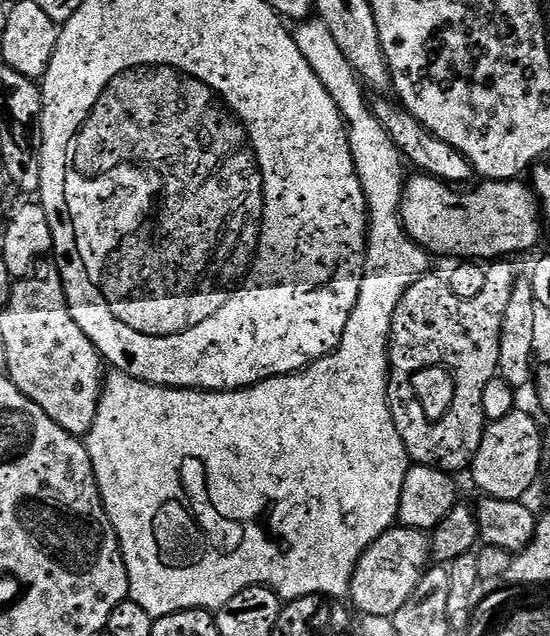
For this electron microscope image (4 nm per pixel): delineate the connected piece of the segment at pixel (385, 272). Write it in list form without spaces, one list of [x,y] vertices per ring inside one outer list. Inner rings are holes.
[[[309,17],[297,27],[300,28],[295,28],[294,38],[298,53],[306,57],[306,65],[314,69],[318,81],[322,81],[326,93],[330,93],[334,105],[338,105],[340,115],[344,118],[348,128],[348,144],[368,202],[368,249],[364,253],[362,285],[358,301],[350,313],[350,321],[346,321],[340,346],[294,375],[276,375],[273,379],[255,383],[253,387],[242,387],[239,391],[197,391],[159,387],[157,383],[144,383],[140,379],[130,377],[125,371],[117,370],[113,370],[105,378],[100,392],[98,413],[86,436],[88,456],[92,462],[96,483],[100,486],[100,495],[105,500],[104,508],[108,520],[120,542],[120,552],[128,574],[130,599],[143,607],[154,620],[179,611],[215,612],[222,605],[226,605],[230,597],[242,593],[248,587],[268,587],[284,601],[301,599],[307,595],[323,595],[333,600],[336,598],[336,601],[343,600],[340,598],[343,595],[345,598],[352,590],[352,574],[362,553],[371,543],[378,541],[382,533],[389,531],[398,519],[402,485],[406,481],[410,460],[401,437],[398,437],[388,408],[388,338],[391,322],[394,321],[394,309],[398,301],[402,301],[402,293],[406,293],[406,289],[414,285],[414,281],[429,274],[430,256],[408,236],[404,222],[400,220],[400,195],[404,192],[406,182],[404,167],[400,164],[402,156],[386,129],[382,129],[378,117],[374,117],[369,96],[364,96],[365,88],[355,69],[350,65],[350,61],[346,61],[346,57],[342,57],[342,49],[338,49],[338,45],[334,45],[334,37],[330,37],[330,29],[326,29],[326,25],[318,17]],[[112,491],[121,491],[124,499],[111,499]]]

